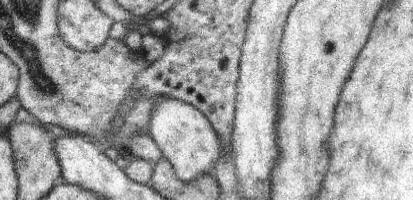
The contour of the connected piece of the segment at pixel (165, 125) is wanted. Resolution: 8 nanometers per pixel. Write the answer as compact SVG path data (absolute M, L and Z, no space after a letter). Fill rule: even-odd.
M160 96L156 100L147 131L163 156L171 161L176 178L189 183L198 175L208 173L222 152L219 137L216 136L211 121L195 105L186 104L176 97Z

